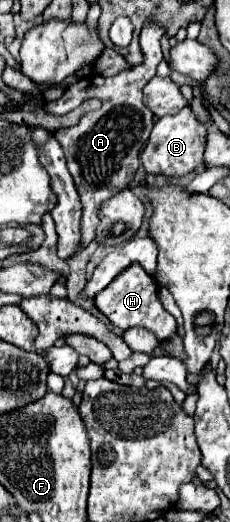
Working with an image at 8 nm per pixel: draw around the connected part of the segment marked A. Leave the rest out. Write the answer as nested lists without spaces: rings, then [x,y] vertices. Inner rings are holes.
[[[147,20],[141,28],[141,48],[145,62],[139,66],[133,66],[129,72],[121,72],[111,78],[103,78],[99,74],[85,76],[71,84],[65,94],[49,102],[45,108],[51,114],[67,114],[87,98],[99,96],[103,106],[95,112],[87,112],[79,124],[71,128],[63,128],[55,132],[55,138],[61,142],[63,152],[67,154],[67,166],[77,182],[77,190],[83,202],[83,218],[81,218],[81,234],[83,244],[79,246],[79,252],[95,238],[95,228],[99,224],[99,210],[105,200],[115,196],[121,188],[115,184],[131,184],[133,176],[137,172],[137,152],[147,142],[151,128],[153,128],[153,112],[143,104],[143,90],[145,84],[157,74],[157,64],[163,60],[161,54],[161,36],[165,34],[165,26]]]

